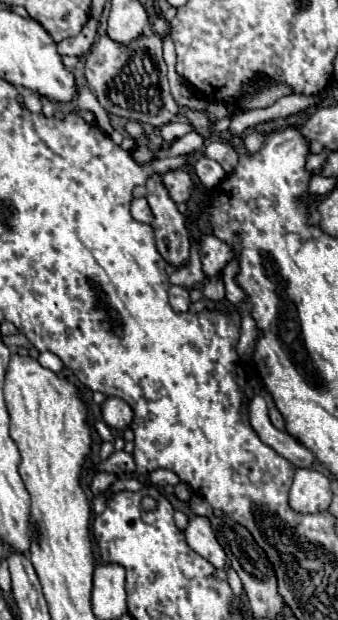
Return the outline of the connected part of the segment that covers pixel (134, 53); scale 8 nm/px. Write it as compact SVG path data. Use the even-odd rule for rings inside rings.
M102 34L96 44L90 50L90 56L86 58L86 80L88 86L94 90L100 106L126 120L136 120L140 124L152 124L152 126L164 126L172 122L176 116L188 116L188 120L194 124L196 132L202 136L212 136L212 124L210 116L224 118L224 104L210 104L208 112L194 112L188 108L176 106L166 78L166 64L162 60L162 38L152 34L144 36L140 40L134 40L128 46L120 46L112 42L106 34Z

